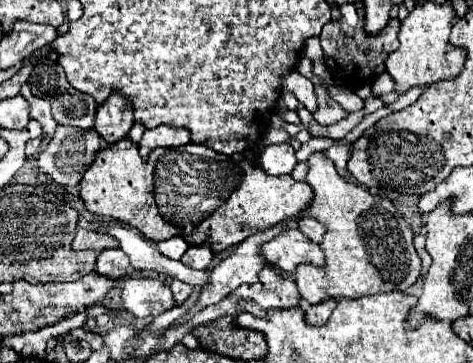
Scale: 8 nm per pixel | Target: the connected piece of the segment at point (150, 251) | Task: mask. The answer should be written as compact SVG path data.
M79 217L79 227L89 227L93 231L113 235L121 243L121 249L129 255L131 269L135 269L135 271L145 271L145 269L155 271L155 273L179 279L183 283L189 283L193 287L195 285L205 287L209 283L209 275L205 271L195 271L195 269L185 267L181 261L169 261L167 257L161 257L157 253L155 245L151 245L137 229L131 229L123 223L113 223L113 225L105 227L101 223L89 223L83 217Z

